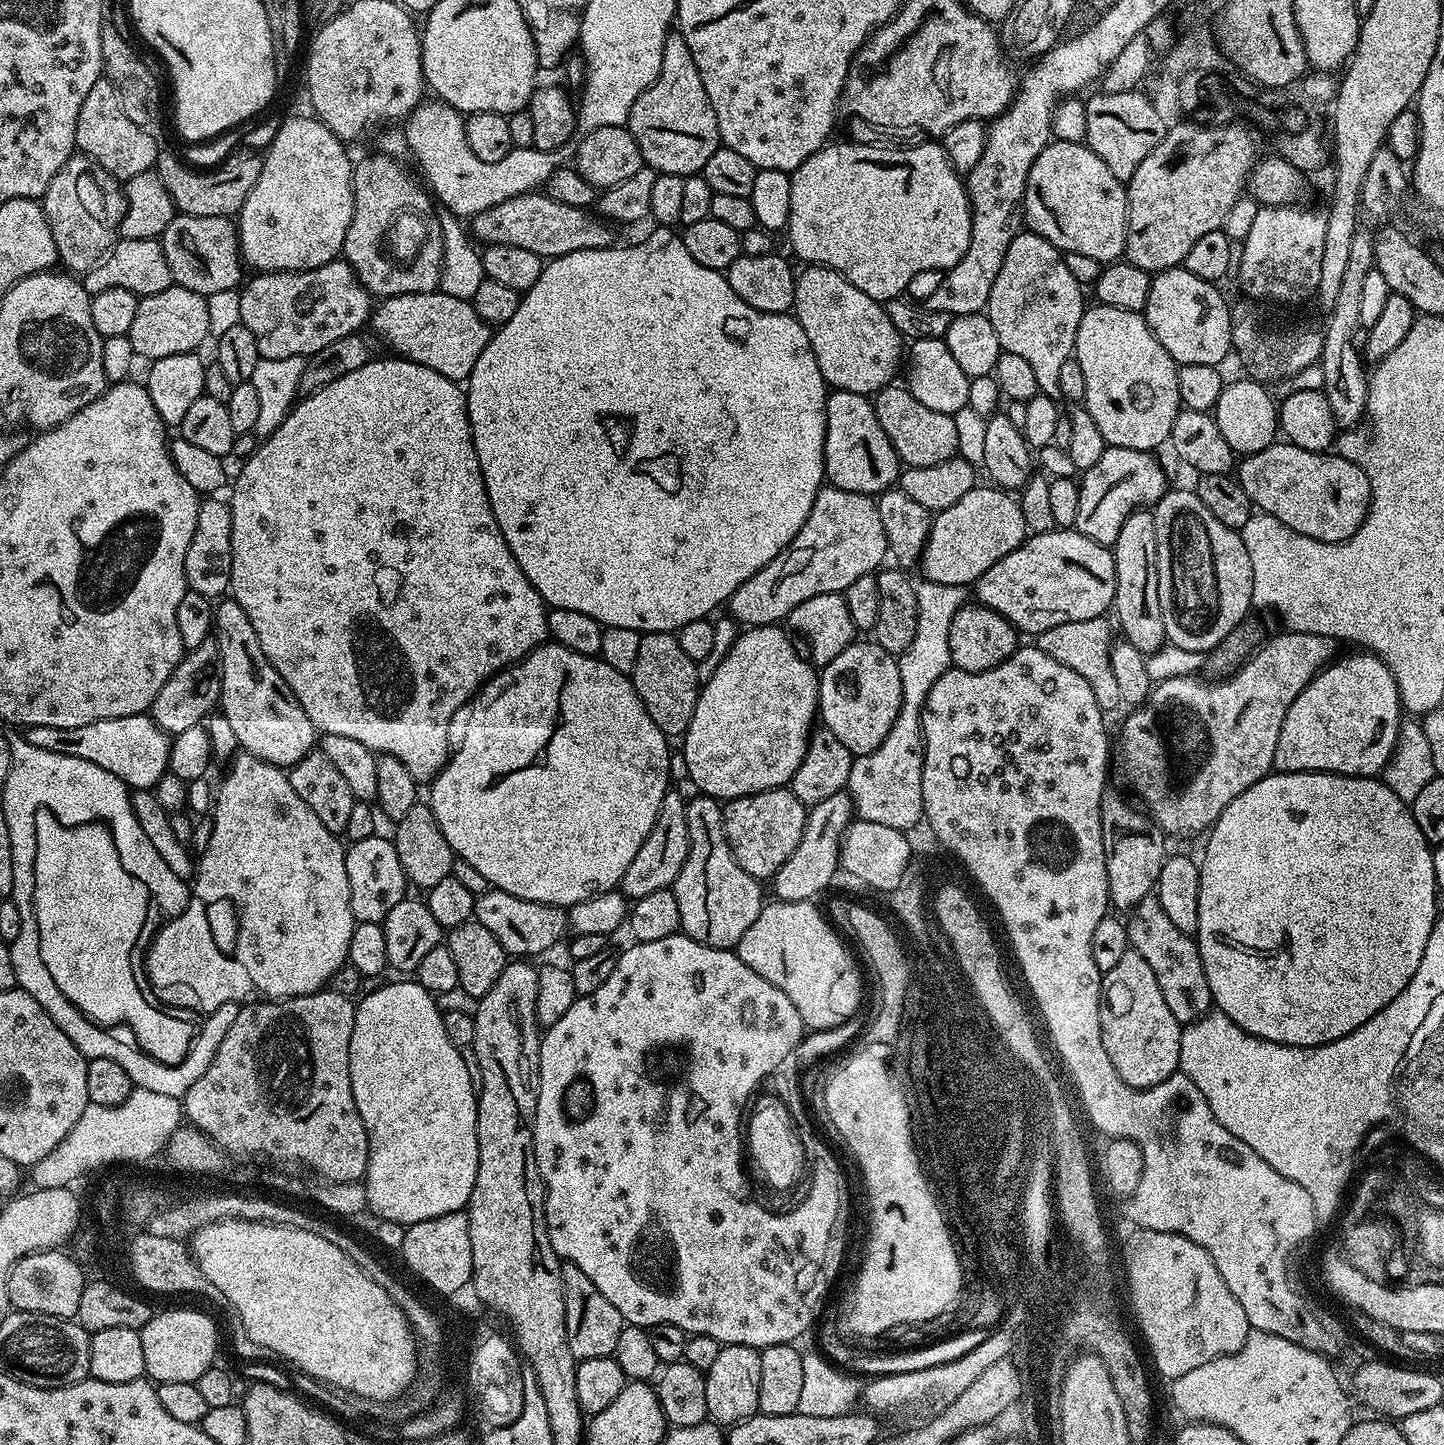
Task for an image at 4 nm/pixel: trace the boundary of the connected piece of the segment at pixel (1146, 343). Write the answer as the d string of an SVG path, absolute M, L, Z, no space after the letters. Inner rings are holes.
M1099 302L1085 307L1082 322L1078 322L1074 359L1082 366L1086 378L1086 394L1082 406L1094 418L1105 445L1139 452L1152 452L1159 444L1167 445L1172 435L1174 418L1182 410L1178 394L1178 367L1171 354L1158 342L1143 315L1130 310L1118 310Z

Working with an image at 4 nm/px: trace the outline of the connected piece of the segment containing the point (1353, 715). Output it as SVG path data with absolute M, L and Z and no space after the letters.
M1352 650L1349 656L1341 655L1326 665L1298 698L1286 710L1282 734L1274 750L1273 769L1277 772L1336 772L1339 776L1379 777L1388 765L1396 748L1396 739L1402 723L1402 705L1398 682L1390 674L1388 665L1379 656L1367 650Z

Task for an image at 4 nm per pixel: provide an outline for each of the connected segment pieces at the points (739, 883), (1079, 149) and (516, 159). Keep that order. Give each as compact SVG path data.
M696 794L696 797L687 801L686 826L690 830L690 850L682 870L678 874L675 884L671 889L678 898L678 914L680 915L680 932L692 940L702 942L711 948L735 949L739 944L742 934L754 926L754 918L765 906L766 897L760 893L761 881L755 880L734 858L724 833L724 809L721 801L713 796Z
M1053 139L1034 158L1034 166L1030 166L1030 174L1024 191L1022 216L1028 219L1027 227L1038 233L1046 242L1050 242L1061 252L1074 254L1087 254L1102 266L1119 261L1124 254L1126 230L1128 229L1128 189L1125 181L1114 178L1098 158L1089 150L1087 143L1075 144L1065 140Z
M432 98L429 104L428 101L419 104L412 111L412 115L408 117L402 131L408 143L411 159L416 159L424 170L424 176L428 179L429 184L427 187L430 189L431 195L443 207L449 208L452 213L461 218L471 218L478 215L482 210L490 210L490 206L498 206L498 202L506 202L506 198L514 198L527 192L537 191L541 186L547 185L558 166L556 152L539 152L534 147L529 149L513 147L512 152L506 154L506 158L502 158L498 162L482 162L473 154L470 146L466 146L464 116L455 108L436 98Z

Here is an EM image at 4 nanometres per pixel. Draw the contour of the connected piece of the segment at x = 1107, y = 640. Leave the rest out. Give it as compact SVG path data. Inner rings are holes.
M1105 617L1098 619L1086 619L1081 622L1066 622L1059 626L1052 626L1046 631L1037 633L1034 644L1035 647L1042 650L1043 653L1049 654L1055 661L1062 662L1063 665L1069 666L1075 673L1082 675L1082 678L1090 685L1090 690L1094 693L1094 698L1097 699L1101 709L1105 712L1111 712L1117 705L1121 705L1120 694L1121 691L1118 688L1118 682L1115 681L1114 670L1110 665L1109 650L1114 642L1114 635L1110 632L1110 626L1106 622Z

